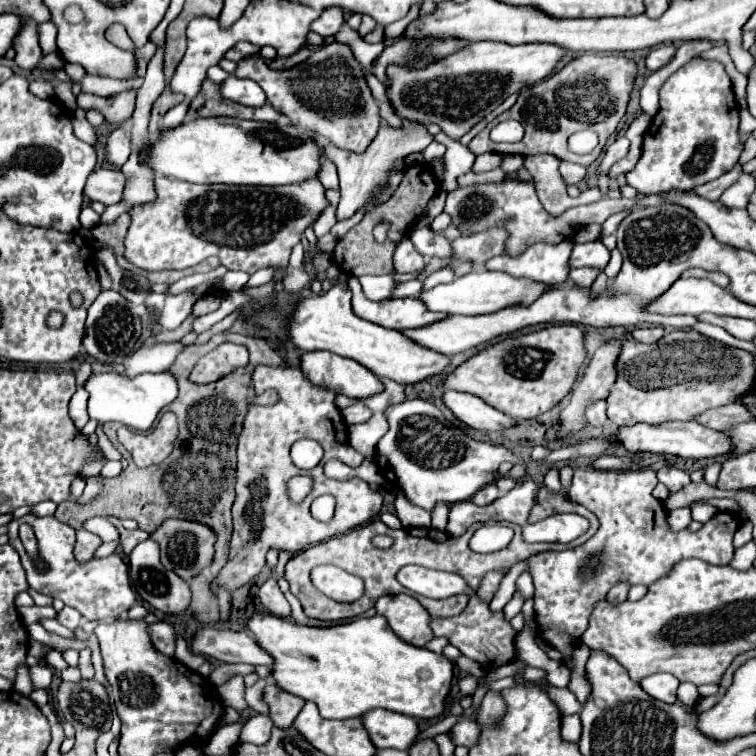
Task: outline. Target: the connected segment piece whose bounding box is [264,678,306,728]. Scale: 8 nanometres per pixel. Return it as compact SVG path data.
M274 678L268 680L264 698L266 698L268 706L270 706L270 718L278 728L288 728L294 722L294 718L298 716L298 712L302 710L302 706L306 704L300 696L294 696L290 692L282 690L274 682Z

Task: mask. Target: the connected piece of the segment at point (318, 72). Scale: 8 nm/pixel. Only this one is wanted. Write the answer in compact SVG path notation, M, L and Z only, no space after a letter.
M342 42L318 46L312 50L308 60L286 70L272 70L262 56L248 56L236 64L234 76L258 82L266 92L268 102L294 126L316 132L338 148L364 152L364 148L374 140L378 132L378 104L372 98L368 84L364 82L364 70L360 62Z

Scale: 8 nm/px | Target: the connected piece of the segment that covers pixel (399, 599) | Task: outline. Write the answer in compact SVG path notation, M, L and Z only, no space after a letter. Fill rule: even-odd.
M396 594L396 596L384 596L376 600L376 612L384 616L390 624L390 628L406 642L414 646L426 646L434 634L430 628L430 614L422 604L408 596L408 594Z

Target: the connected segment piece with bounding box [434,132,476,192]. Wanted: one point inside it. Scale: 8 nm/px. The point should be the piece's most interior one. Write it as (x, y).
(458, 159)

